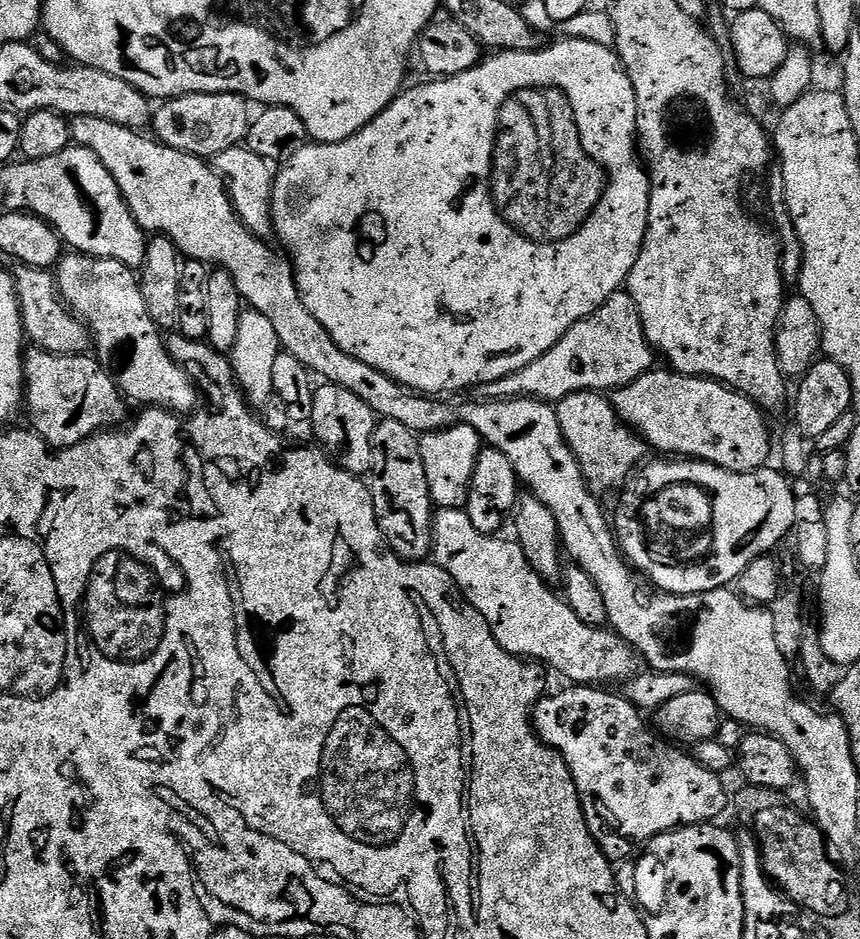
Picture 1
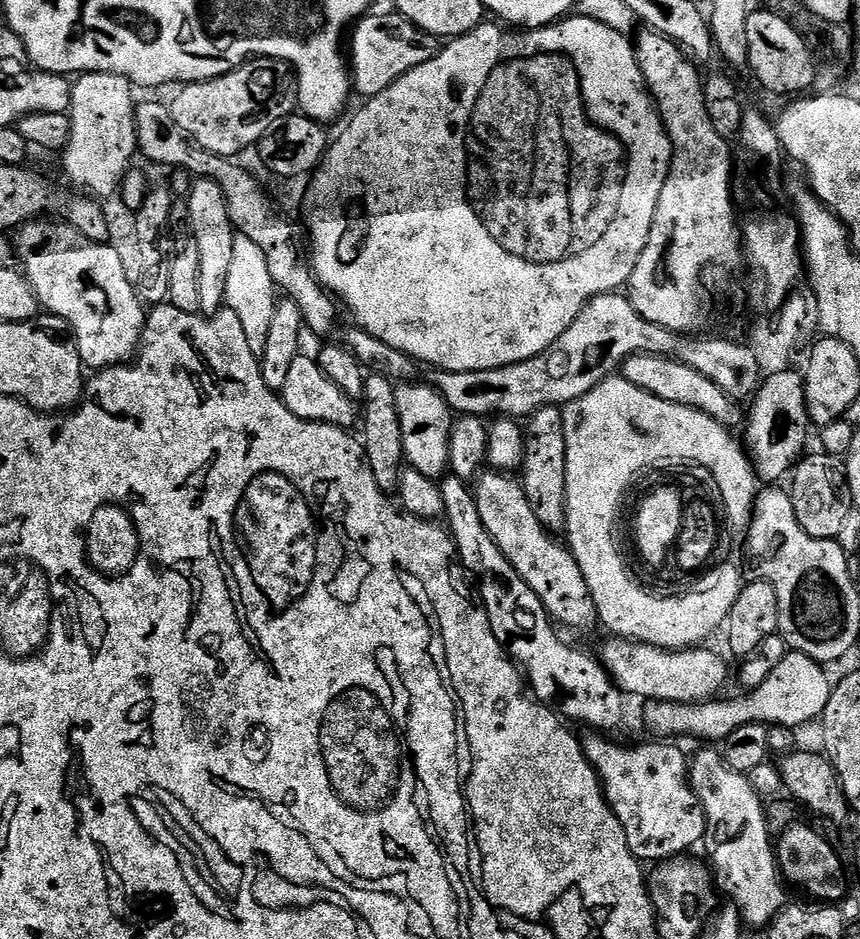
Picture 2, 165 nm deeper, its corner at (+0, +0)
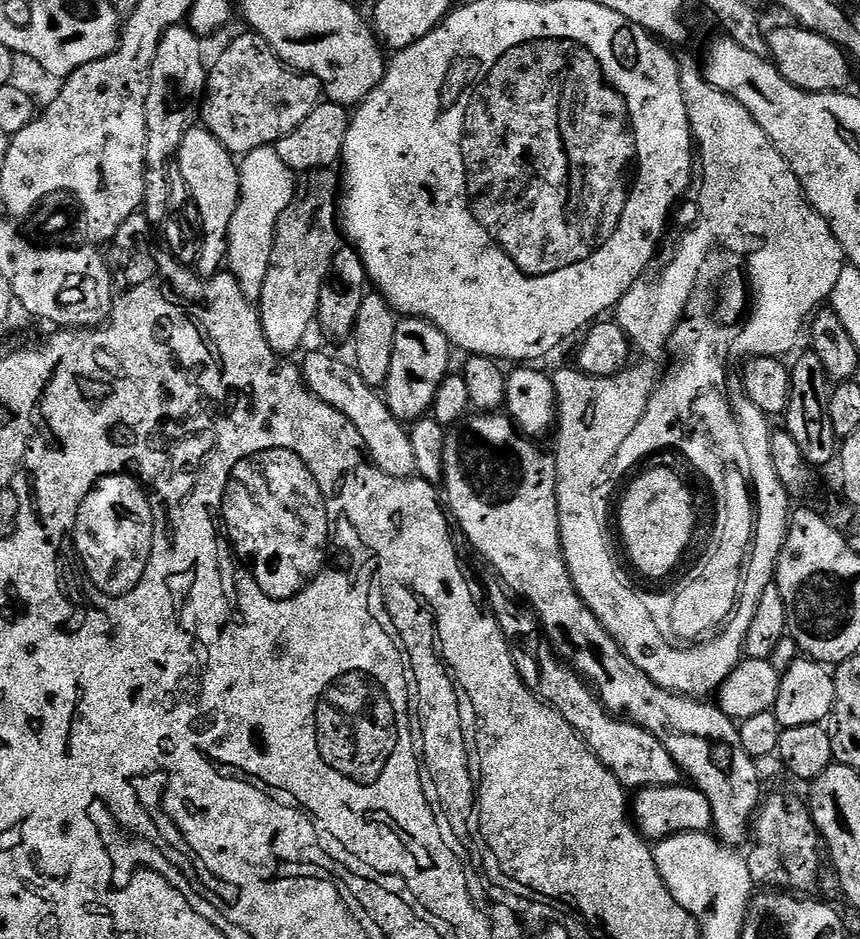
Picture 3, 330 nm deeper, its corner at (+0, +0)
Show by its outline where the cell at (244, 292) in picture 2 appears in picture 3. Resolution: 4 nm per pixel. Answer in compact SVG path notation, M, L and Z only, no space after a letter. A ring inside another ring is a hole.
M275 147L256 148L243 153L238 164L240 196L232 212L228 227L227 271L232 273L245 299L256 302L261 294L263 278L270 264L275 226L279 215L286 210L295 196L297 177L278 158Z

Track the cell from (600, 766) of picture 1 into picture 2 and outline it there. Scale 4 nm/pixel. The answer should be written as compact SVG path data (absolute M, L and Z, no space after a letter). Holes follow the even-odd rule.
M592 734L592 737L587 741L583 741L584 753L586 758L592 764L592 769L600 775L600 784L604 787L604 796L608 800L608 805L611 806L612 812L618 818L618 822L622 822L624 833L626 834L626 842L630 846L630 850L641 862L667 862L673 858L680 858L685 855L687 848L692 848L695 844L699 845L704 838L704 811L700 805L700 800L694 794L690 783L690 760L680 748L675 748L672 742L650 742L652 744L640 744L637 748L627 748L624 744L615 744L612 738L604 734Z

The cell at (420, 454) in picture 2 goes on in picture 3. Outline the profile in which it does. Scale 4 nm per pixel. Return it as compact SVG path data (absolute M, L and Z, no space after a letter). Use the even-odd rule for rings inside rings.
M416 316L397 319L386 383L388 409L395 414L397 420L416 422L423 417L420 416L423 412L427 413L431 409L440 382L450 372L448 352L450 353L448 339L442 330L438 330L438 326L419 320Z

